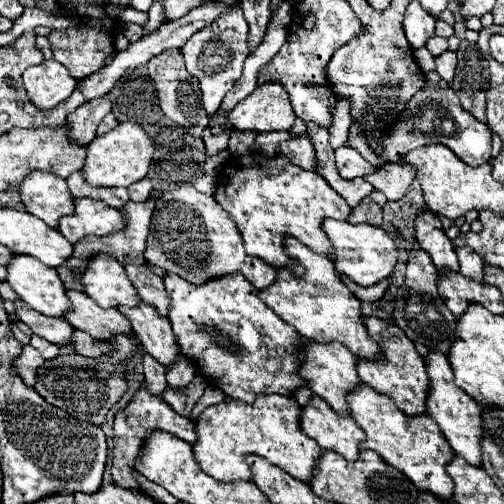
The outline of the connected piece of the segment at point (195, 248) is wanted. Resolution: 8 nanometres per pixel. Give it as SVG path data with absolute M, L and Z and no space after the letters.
M180 184L176 190L164 192L158 198L144 258L146 262L174 272L192 284L240 272L252 282L252 286L262 290L276 278L276 268L268 266L262 258L246 254L240 232L230 214L212 196L198 192L192 184Z

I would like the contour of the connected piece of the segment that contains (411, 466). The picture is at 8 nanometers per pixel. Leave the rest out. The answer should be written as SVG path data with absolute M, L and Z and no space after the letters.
M360 384L356 390L348 392L348 406L350 416L366 432L366 440L360 442L362 450L378 452L390 466L404 472L418 486L418 490L432 492L442 500L452 498L454 482L446 472L446 464L452 460L454 452L438 424L428 414L408 416L396 408L388 396L378 394L376 390L368 388L368 384Z

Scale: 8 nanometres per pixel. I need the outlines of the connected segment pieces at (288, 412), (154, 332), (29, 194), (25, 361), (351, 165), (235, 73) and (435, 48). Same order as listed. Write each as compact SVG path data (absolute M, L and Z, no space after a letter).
M258 394L252 404L244 404L240 400L222 400L214 406L208 406L198 420L194 420L194 430L198 436L198 440L192 444L194 458L206 474L222 482L250 480L248 464L244 460L234 460L236 456L246 454L258 454L270 464L280 466L290 476L308 482L322 450L300 430L298 418L300 406L282 394Z
M138 302L132 308L118 306L118 310L128 318L132 334L140 340L144 350L160 364L168 366L180 356L168 318L160 316L154 306L148 306L148 302Z
M30 172L18 188L26 210L44 220L50 228L56 228L58 220L74 210L74 198L68 192L66 180L56 174Z
M30 344L22 348L20 356L16 358L14 362L14 370L16 374L20 374L20 378L28 384L28 386L34 386L34 376L36 376L36 370L44 364L44 358L40 356L38 350L34 350Z
M340 146L336 150L336 166L338 166L340 176L346 180L352 180L358 176L368 176L374 170L374 166L370 162L366 162L360 156L360 152L356 152L350 146Z
M234 4L228 12L220 14L216 22L210 22L204 26L204 30L198 30L188 38L188 42L182 48L186 68L190 76L198 78L202 84L202 106L208 114L214 114L224 100L224 94L234 86L236 78L242 74L244 58L248 56L248 22L244 20L244 14L238 4Z
M432 36L432 38L426 42L426 48L428 48L434 56L440 56L444 50L448 50L448 42L446 42L446 38Z

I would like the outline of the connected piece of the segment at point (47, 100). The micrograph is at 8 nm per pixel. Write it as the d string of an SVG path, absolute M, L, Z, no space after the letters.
M44 60L38 66L30 66L24 72L24 88L28 98L38 108L54 108L64 102L76 88L76 80L68 74L68 68L60 62Z

